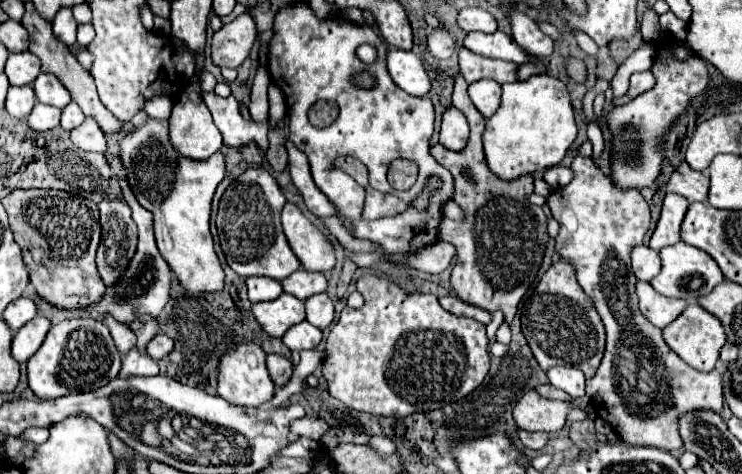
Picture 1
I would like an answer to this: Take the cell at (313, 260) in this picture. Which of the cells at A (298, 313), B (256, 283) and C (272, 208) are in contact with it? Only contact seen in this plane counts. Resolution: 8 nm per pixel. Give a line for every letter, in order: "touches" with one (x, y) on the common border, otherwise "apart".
A: apart
B: apart
C: touches (287, 239)

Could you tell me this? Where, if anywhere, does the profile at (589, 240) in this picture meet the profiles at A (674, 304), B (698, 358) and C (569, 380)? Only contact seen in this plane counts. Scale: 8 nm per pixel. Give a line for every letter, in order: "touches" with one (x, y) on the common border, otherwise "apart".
A: touches (641, 311)
B: touches (681, 357)
C: touches (585, 386)

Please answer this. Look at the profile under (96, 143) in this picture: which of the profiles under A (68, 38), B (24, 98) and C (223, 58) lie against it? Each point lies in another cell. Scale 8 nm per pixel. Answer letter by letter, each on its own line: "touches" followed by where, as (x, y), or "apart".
A: apart
B: apart
C: apart

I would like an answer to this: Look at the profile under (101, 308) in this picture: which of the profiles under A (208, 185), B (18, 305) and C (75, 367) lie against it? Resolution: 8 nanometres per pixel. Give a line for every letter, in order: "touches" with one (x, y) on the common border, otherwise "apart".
A: touches (149, 214)
B: touches (36, 306)
C: touches (79, 317)

